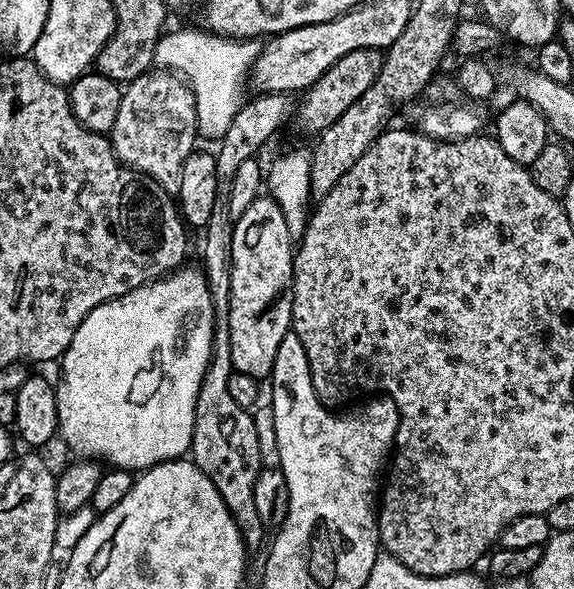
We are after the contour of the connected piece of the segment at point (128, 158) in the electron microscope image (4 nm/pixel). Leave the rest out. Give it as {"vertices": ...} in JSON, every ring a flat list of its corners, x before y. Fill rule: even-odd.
{"vertices":[[150,69,146,75,133,79,121,92,119,114,115,117,115,125,111,132,113,152,119,162,133,171,142,171,147,177,159,181,169,195,176,197,179,185,183,182,183,161,195,149,193,142,198,142,197,110,195,97,189,84,180,75,168,69]]}

